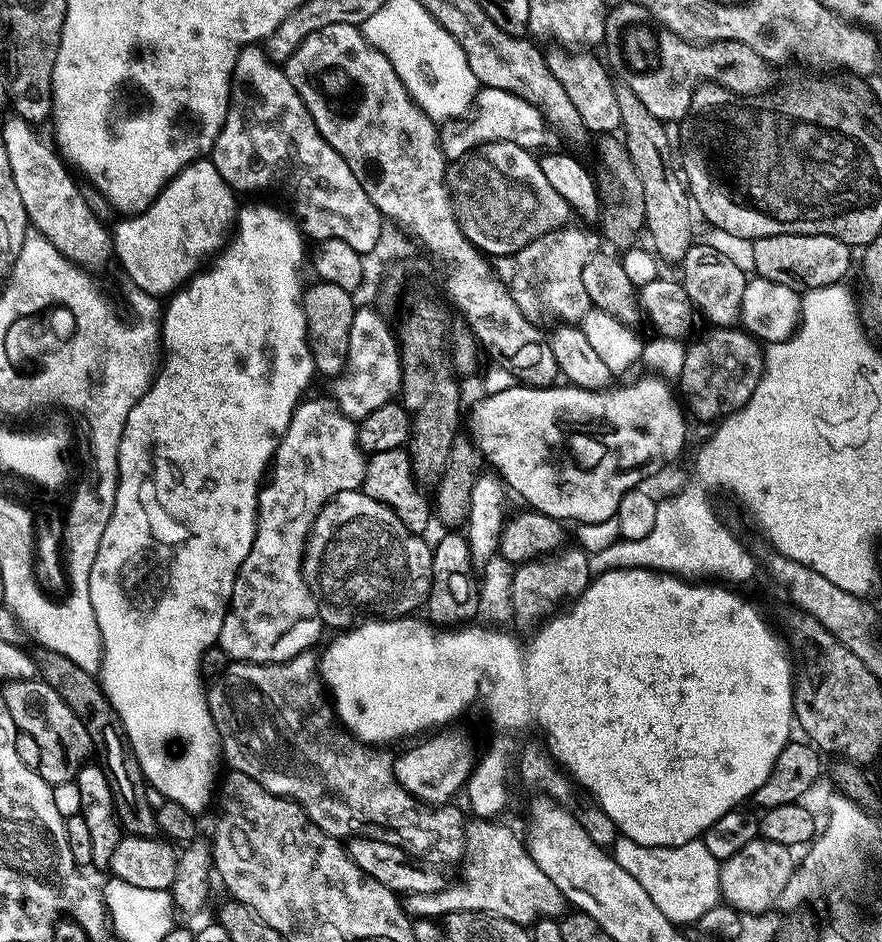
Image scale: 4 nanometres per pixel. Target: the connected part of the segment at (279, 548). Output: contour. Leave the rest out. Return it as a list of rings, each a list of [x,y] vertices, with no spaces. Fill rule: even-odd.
[[[327,395],[325,396],[316,396],[313,400],[311,398],[305,398],[301,400],[299,406],[294,410],[294,414],[290,418],[290,426],[286,430],[284,437],[280,440],[280,445],[276,451],[276,458],[274,467],[270,472],[270,479],[260,489],[258,510],[256,511],[256,537],[250,546],[250,554],[246,554],[246,562],[242,562],[242,566],[236,575],[234,590],[232,591],[232,601],[228,603],[228,612],[224,615],[222,630],[220,631],[218,641],[218,646],[222,650],[226,650],[226,654],[233,661],[247,662],[249,664],[281,664],[298,654],[309,651],[313,647],[312,643],[319,638],[320,630],[322,631],[320,604],[314,598],[314,594],[304,577],[305,544],[308,541],[308,533],[312,530],[312,523],[316,521],[322,509],[334,500],[339,492],[355,492],[363,485],[364,466],[366,463],[366,453],[361,450],[360,443],[358,442],[358,434],[356,433],[358,427],[357,421],[351,420],[337,406],[335,399],[329,398]]]

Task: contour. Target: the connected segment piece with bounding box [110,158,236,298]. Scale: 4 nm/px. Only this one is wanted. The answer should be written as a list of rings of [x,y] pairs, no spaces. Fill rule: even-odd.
[[[205,158],[187,164],[146,211],[117,219],[116,229],[110,232],[112,251],[125,274],[136,283],[133,285],[153,298],[164,298],[187,284],[201,267],[200,259],[211,257],[225,241],[224,230],[229,229],[236,212],[232,196],[232,187],[218,174],[211,159]]]

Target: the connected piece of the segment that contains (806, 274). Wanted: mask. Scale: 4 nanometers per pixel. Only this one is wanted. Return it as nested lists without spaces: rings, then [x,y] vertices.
[[[774,234],[773,236],[767,236],[766,238],[758,238],[757,240],[751,241],[750,248],[752,248],[752,264],[756,267],[754,270],[756,276],[766,278],[770,282],[778,282],[782,286],[790,286],[797,290],[807,290],[809,288],[821,288],[822,286],[830,286],[831,284],[841,283],[845,278],[844,275],[848,272],[848,267],[853,267],[854,256],[852,260],[853,249],[844,240],[839,240],[833,236],[811,236],[810,234]]]

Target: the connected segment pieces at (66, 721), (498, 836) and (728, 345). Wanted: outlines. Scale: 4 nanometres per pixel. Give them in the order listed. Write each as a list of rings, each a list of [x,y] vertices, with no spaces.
[[[42,679],[9,680],[3,687],[2,698],[6,702],[6,710],[10,710],[10,718],[14,718],[17,733],[24,735],[25,732],[36,743],[36,752],[40,755],[38,771],[42,779],[53,786],[59,786],[59,784],[71,785],[75,781],[77,769],[94,752],[92,739],[86,730],[86,726],[82,726],[82,722],[74,714],[74,710],[70,710],[70,706],[66,706],[66,702],[62,702],[60,695]]]
[[[476,818],[467,825],[464,885],[431,894],[405,895],[405,913],[412,918],[447,918],[451,912],[489,912],[515,924],[531,925],[539,917],[558,918],[566,910],[566,901],[546,874],[538,868],[528,853],[525,841],[519,840],[500,822]]]
[[[712,326],[707,330],[697,340],[687,341],[678,392],[691,415],[693,412],[700,420],[719,422],[744,407],[758,386],[764,376],[765,349],[755,336],[736,326]]]

